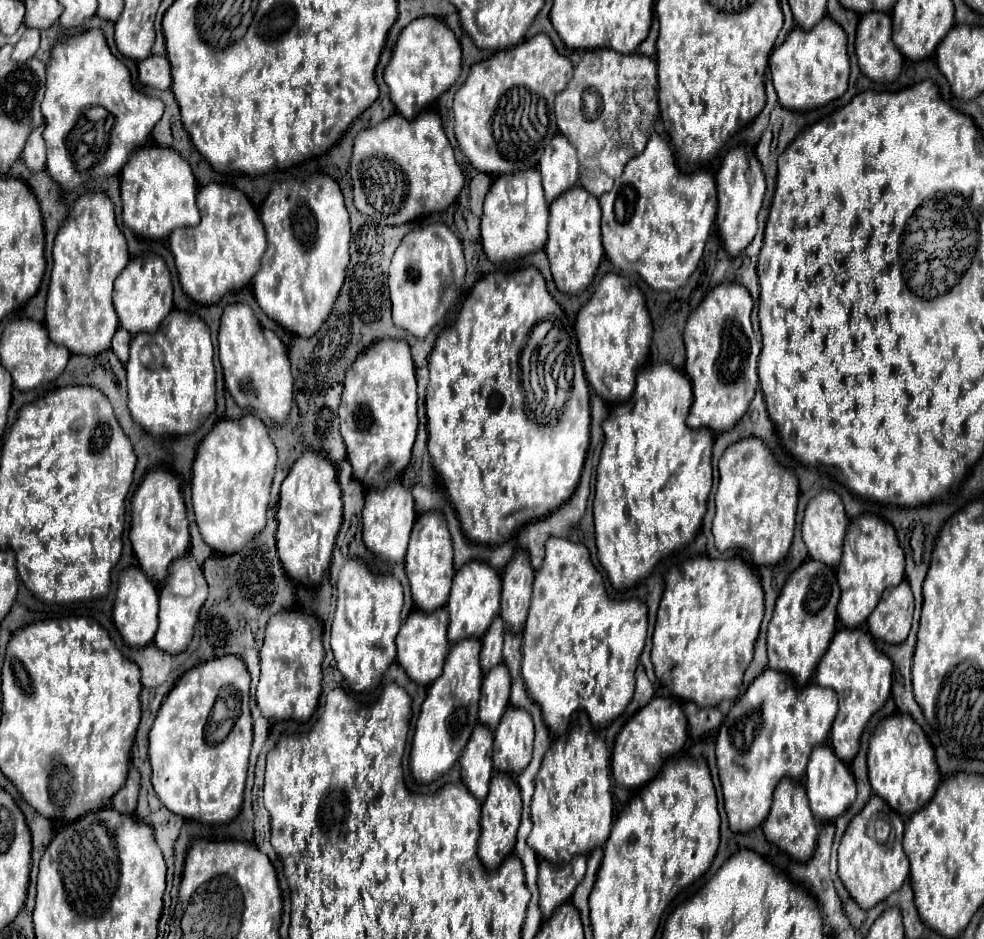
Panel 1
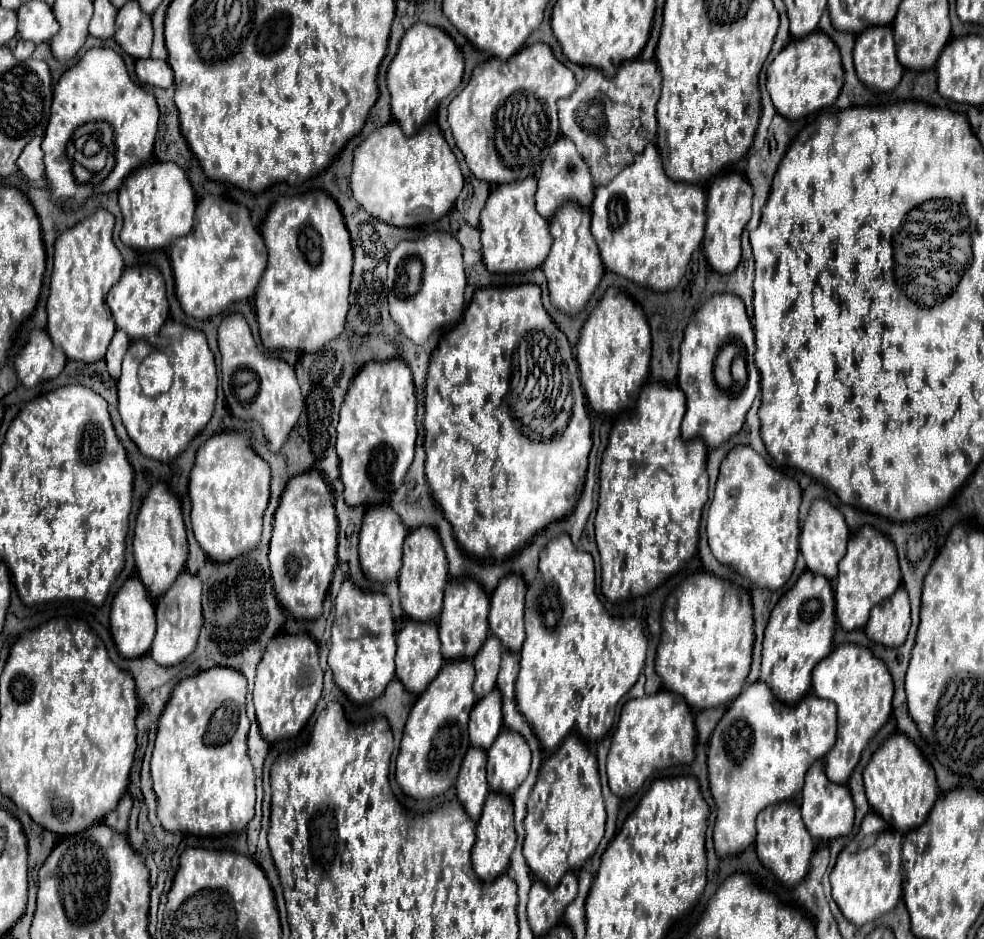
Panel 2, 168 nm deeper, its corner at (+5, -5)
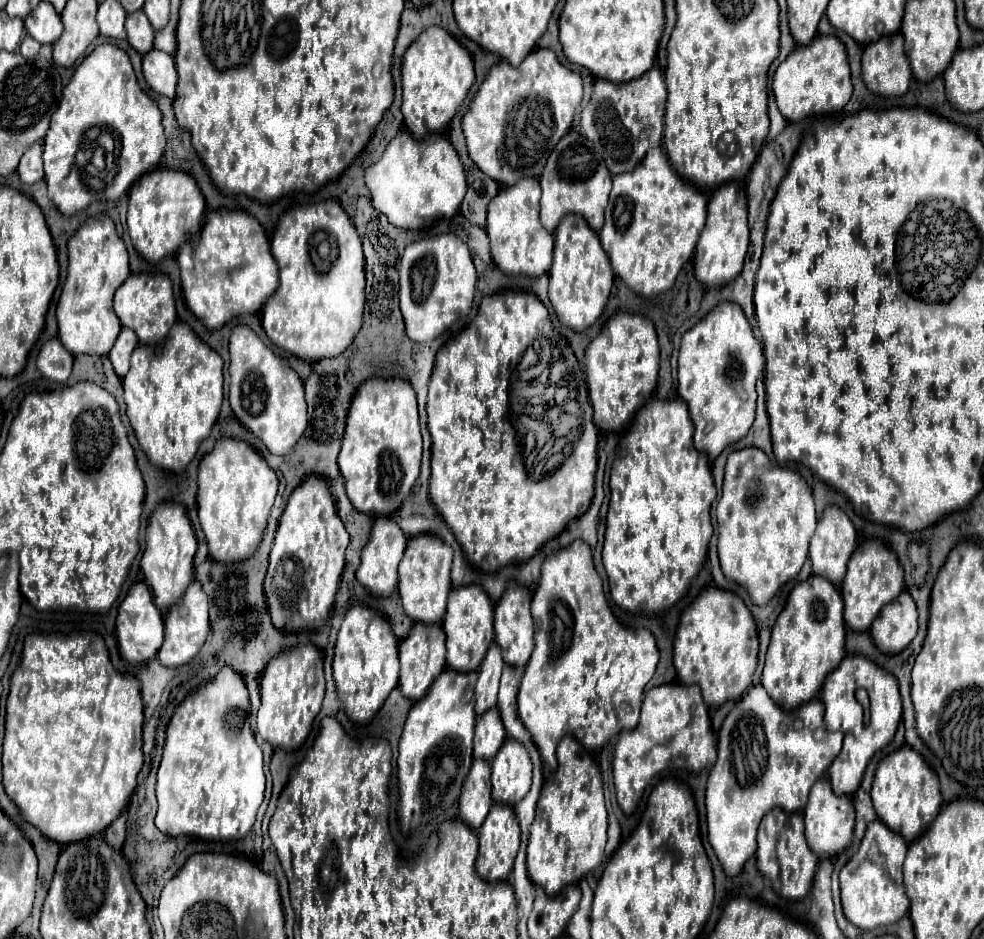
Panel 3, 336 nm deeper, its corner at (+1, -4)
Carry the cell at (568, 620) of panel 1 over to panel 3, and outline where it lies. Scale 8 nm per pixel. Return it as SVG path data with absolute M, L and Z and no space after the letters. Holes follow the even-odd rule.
M574 540L570 546L550 554L544 564L542 564L542 576L540 576L540 582L538 582L538 588L534 590L534 598L532 598L532 616L534 616L534 652L526 664L526 674L522 678L522 684L520 684L520 692L518 692L518 714L522 716L522 722L526 724L526 730L530 730L532 738L534 738L534 744L538 746L538 752L542 756L542 762L546 766L548 772L554 772L556 766L558 766L558 760L556 760L556 746L558 742L566 736L566 734L572 734L580 744L584 744L588 750L594 750L594 748L600 748L604 746L608 740L616 738L622 730L628 730L628 728L634 728L638 724L638 708L642 704L642 692L644 692L644 686L648 684L648 680L654 676L654 670L656 670L656 664L658 664L658 650L656 650L656 642L654 642L654 636L646 630L646 628L628 628L628 626L622 626L612 612L610 612L610 606L604 598L604 592L602 592L602 580L594 568L594 562L592 562L592 550L590 546L584 542L584 540Z

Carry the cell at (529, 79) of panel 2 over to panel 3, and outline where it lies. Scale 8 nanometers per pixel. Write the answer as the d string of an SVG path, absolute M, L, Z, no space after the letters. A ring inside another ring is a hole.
M550 48L532 50L518 68L504 60L494 64L462 116L470 158L502 186L512 186L526 176L540 178L550 152L568 132L580 100L580 74L562 66Z

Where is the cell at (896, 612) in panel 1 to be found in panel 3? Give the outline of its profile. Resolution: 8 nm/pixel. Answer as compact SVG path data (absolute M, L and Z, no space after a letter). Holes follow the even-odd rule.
M904 590L894 602L886 604L882 612L876 616L870 634L878 646L878 650L886 654L902 652L918 630L918 612L912 596Z

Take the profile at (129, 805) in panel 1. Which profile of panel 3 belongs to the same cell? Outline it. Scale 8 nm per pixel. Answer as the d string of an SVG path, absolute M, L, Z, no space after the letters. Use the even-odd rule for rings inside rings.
M124 810L108 828L106 828L106 842L112 846L112 848L122 848L124 844L124 838L126 838L126 816L128 812Z

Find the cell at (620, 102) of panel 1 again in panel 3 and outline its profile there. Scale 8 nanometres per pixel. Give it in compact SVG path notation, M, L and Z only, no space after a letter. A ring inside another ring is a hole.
M658 66L624 84L614 84L602 78L594 82L590 102L580 112L580 132L596 146L598 154L606 160L610 174L634 170L646 152L662 142L666 98L668 90Z

